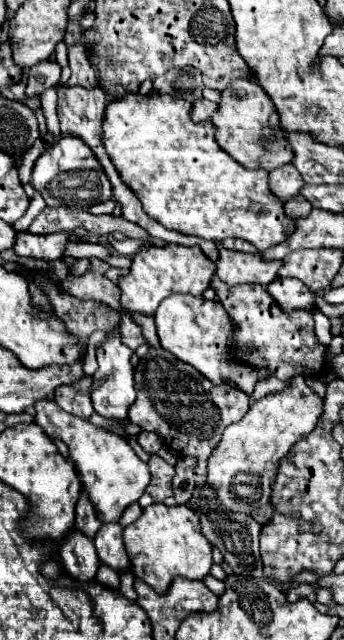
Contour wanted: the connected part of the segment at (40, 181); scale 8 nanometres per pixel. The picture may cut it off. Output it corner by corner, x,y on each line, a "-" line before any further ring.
63,135
59,141
47,147
47,151
37,159
33,167
31,185
43,195
45,203
49,207
77,207
77,209
89,209
95,203
109,201
113,197
111,183
107,181
107,175
101,167
101,163
95,159
95,153
83,139
75,139
75,135

